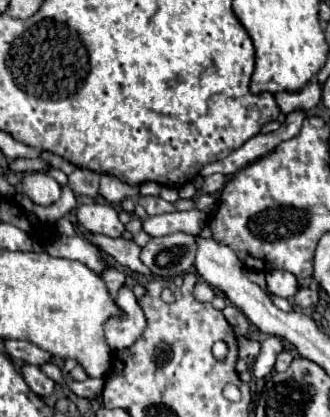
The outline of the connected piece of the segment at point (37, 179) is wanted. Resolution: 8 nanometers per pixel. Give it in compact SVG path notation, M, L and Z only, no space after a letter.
M30 172L22 178L24 194L40 206L50 206L60 198L60 184L46 172Z

